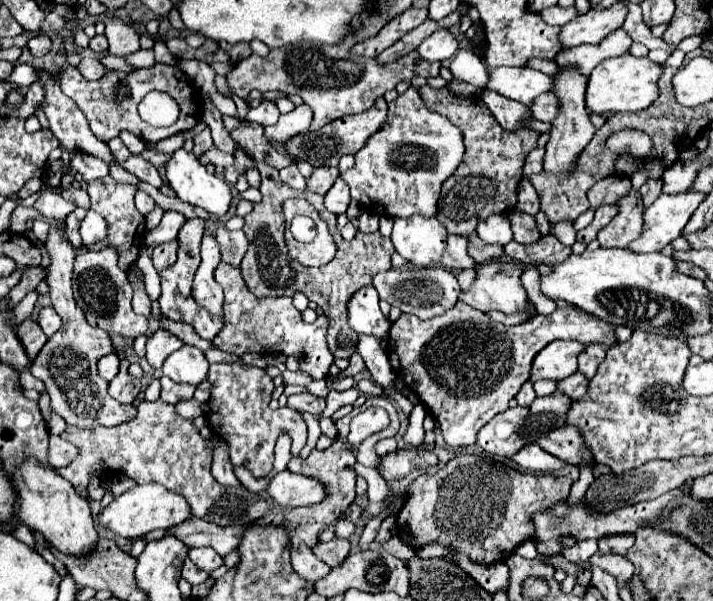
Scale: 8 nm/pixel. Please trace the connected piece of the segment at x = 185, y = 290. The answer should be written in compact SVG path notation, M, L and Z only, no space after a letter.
M191 218L191 220L185 220L183 228L179 230L179 252L177 252L177 262L161 272L161 296L159 296L159 304L161 304L161 312L165 314L165 318L169 320L175 320L175 322L187 322L195 328L195 332L205 338L205 340L213 340L215 334L223 328L223 320L209 314L205 308L197 306L193 296L191 296L191 282L193 282L193 276L197 272L197 266L199 266L199 244L201 244L201 236L203 236L203 230L205 230L205 220L203 218Z

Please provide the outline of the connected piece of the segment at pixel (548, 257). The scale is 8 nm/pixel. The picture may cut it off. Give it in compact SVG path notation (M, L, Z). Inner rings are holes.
M545 236L535 244L519 244L511 240L505 246L505 254L519 260L521 264L539 266L539 264L559 264L571 256L571 248L563 246L555 236Z

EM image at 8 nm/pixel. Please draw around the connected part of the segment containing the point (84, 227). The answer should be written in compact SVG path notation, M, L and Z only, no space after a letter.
M87 212L85 220L81 222L81 238L85 246L91 246L95 242L101 242L107 238L107 220L103 220L103 216L99 216L97 212Z

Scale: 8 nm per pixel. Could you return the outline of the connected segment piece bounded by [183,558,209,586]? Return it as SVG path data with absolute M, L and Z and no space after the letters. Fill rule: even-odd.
M189 558L185 560L185 564L183 564L183 578L189 582L189 584L203 584L205 580L207 580L207 572L203 572L203 570L199 570Z

